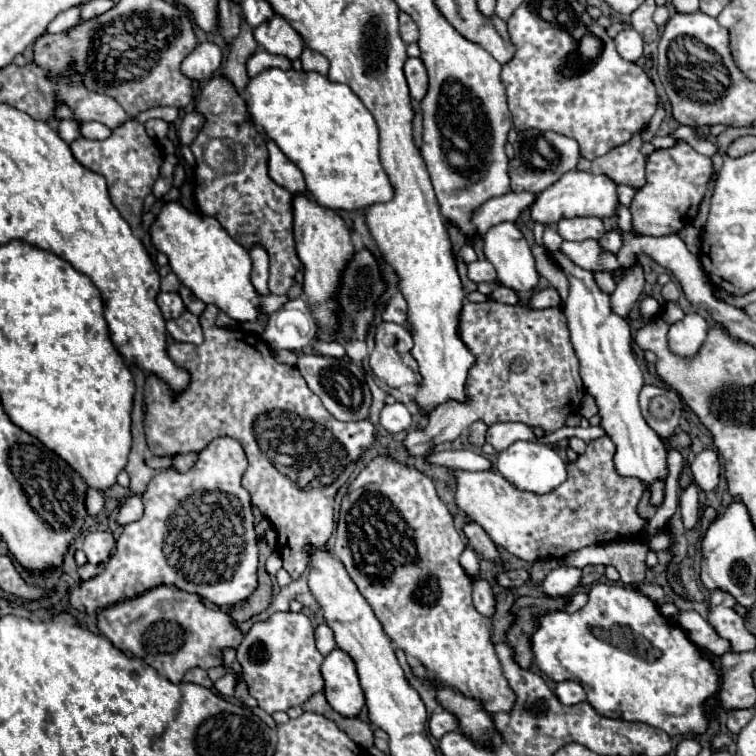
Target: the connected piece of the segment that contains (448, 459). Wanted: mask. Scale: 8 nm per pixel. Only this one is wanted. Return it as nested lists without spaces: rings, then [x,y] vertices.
[[[460,449],[460,451],[438,451],[428,459],[434,465],[442,465],[448,469],[464,469],[464,471],[488,471],[494,469],[492,461],[486,455]]]

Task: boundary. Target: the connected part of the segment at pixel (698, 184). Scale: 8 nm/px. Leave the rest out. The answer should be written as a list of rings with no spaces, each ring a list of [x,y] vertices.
[[[676,143],[670,149],[654,151],[646,161],[646,185],[638,189],[630,205],[632,231],[640,235],[670,235],[690,225],[704,197],[712,159],[696,153],[688,143]]]

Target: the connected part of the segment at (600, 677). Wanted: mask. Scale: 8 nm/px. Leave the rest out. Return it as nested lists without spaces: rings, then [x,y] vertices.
[[[594,583],[592,589],[588,591],[588,603],[578,611],[578,613],[542,613],[536,617],[538,619],[538,627],[536,631],[530,635],[530,649],[534,653],[534,663],[536,667],[552,681],[578,681],[584,685],[584,691],[588,695],[588,703],[604,717],[616,717],[616,719],[624,719],[624,721],[642,721],[648,723],[652,727],[658,727],[662,731],[666,731],[670,737],[676,735],[696,735],[696,733],[704,733],[708,727],[708,715],[700,709],[700,703],[706,701],[714,691],[716,691],[716,665],[712,665],[708,659],[704,659],[700,655],[700,651],[696,649],[696,645],[692,645],[686,637],[686,633],[680,627],[672,627],[660,613],[658,607],[654,607],[654,603],[640,595],[634,587],[628,585],[620,585],[620,583]]]

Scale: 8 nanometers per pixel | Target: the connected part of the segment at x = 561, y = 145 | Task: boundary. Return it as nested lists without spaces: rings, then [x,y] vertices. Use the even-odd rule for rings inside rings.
[[[520,133],[518,141],[516,141],[516,155],[510,161],[510,187],[514,193],[540,193],[542,189],[550,187],[554,181],[558,181],[558,177],[562,177],[566,171],[572,171],[580,159],[578,155],[578,143],[570,137],[558,135],[558,133],[540,133],[538,137],[528,137],[524,133]]]

